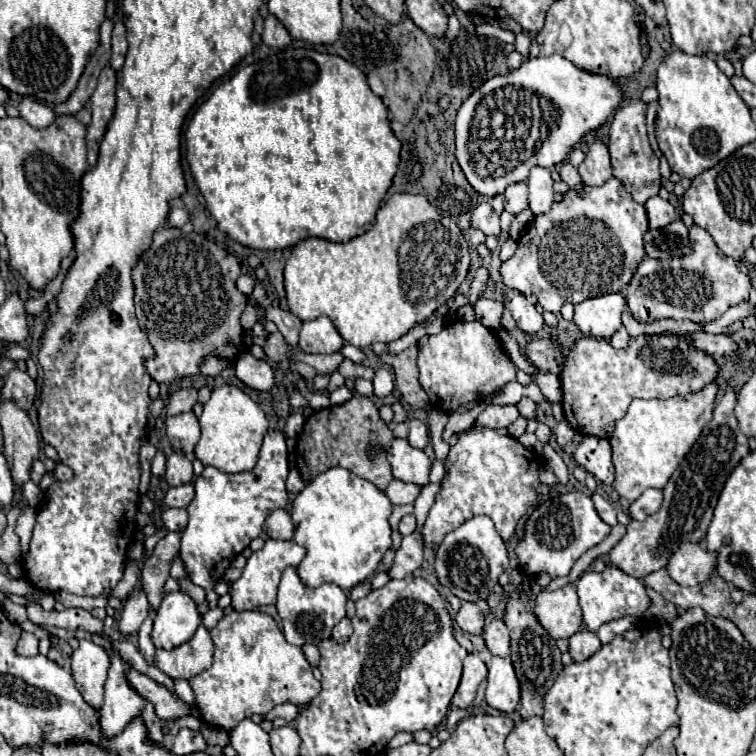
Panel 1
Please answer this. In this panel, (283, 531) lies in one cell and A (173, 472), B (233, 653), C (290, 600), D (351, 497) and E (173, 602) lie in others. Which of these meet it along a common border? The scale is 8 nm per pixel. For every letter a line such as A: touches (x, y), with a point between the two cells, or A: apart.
A: apart
B: apart
C: apart
D: touches (293, 524)
E: apart

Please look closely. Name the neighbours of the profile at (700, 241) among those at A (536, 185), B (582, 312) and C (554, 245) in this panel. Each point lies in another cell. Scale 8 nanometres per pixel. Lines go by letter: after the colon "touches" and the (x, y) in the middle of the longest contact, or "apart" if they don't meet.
A: apart
B: touches (625, 300)
C: touches (633, 273)

